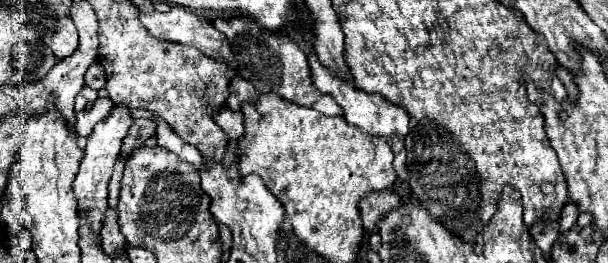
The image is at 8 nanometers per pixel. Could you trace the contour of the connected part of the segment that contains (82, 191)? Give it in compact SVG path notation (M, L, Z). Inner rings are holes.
M116 107L110 111L108 117L104 117L88 137L84 159L80 161L78 175L74 179L74 195L78 199L78 215L86 221L90 221L90 229L94 229L96 243L100 243L100 227L104 219L104 211L108 211L108 181L112 177L112 167L118 159L122 139L128 135L128 129L132 127L132 117L126 107Z

